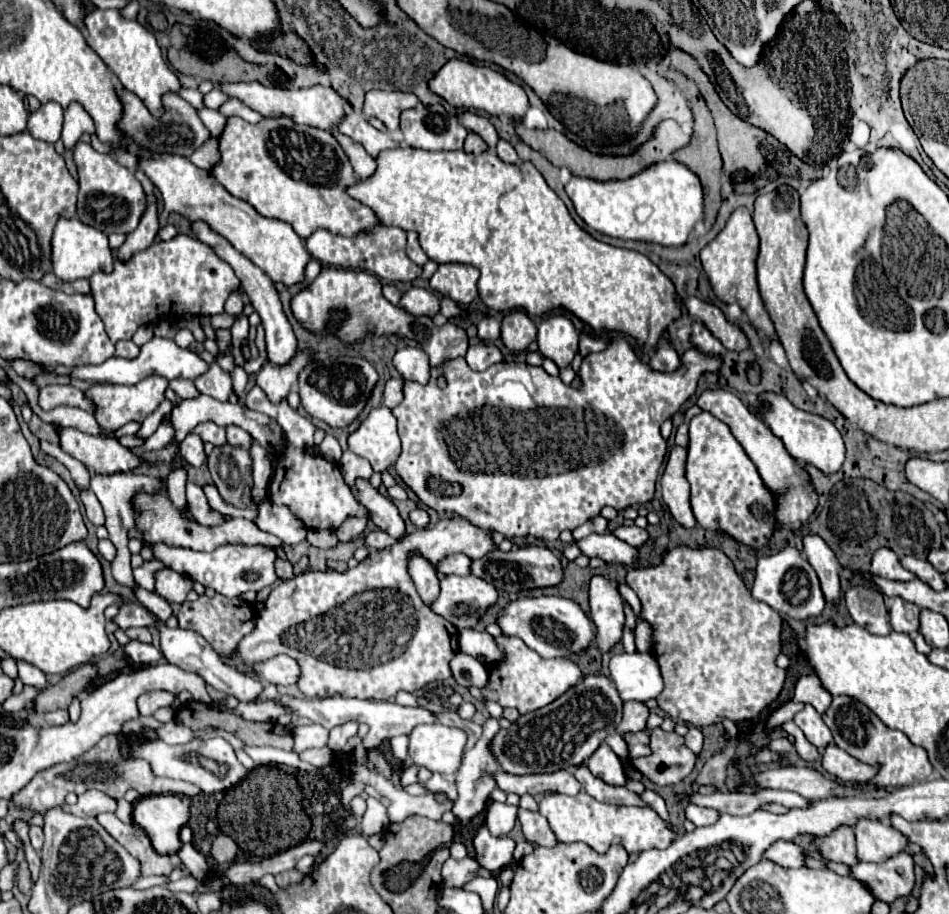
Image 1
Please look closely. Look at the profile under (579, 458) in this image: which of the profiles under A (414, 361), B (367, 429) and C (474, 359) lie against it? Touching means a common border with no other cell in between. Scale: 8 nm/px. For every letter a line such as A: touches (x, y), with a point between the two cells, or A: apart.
A: touches (418, 382)
B: touches (397, 434)
C: touches (479, 370)

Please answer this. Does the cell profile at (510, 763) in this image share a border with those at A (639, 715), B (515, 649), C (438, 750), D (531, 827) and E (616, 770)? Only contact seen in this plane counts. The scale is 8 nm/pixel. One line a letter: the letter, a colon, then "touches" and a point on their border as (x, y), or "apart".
A: touches (621, 717)
B: touches (553, 699)
C: apart
D: apart
E: touches (593, 751)

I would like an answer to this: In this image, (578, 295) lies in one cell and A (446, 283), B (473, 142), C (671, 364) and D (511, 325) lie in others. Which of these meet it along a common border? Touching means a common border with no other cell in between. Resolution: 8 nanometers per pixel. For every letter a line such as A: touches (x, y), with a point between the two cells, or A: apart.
A: touches (467, 264)
B: touches (473, 153)
C: touches (658, 344)
D: touches (519, 309)

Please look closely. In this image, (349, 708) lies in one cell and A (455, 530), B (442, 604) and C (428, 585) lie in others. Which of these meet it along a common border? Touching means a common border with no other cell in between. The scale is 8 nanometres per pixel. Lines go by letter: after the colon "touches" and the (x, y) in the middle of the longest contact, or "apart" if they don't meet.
A: touches (348, 697)
B: apart
C: apart

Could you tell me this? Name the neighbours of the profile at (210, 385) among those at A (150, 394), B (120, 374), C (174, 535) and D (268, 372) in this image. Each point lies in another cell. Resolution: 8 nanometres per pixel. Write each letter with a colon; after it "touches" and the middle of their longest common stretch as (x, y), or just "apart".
A: apart
B: touches (203, 374)
C: apart
D: apart

